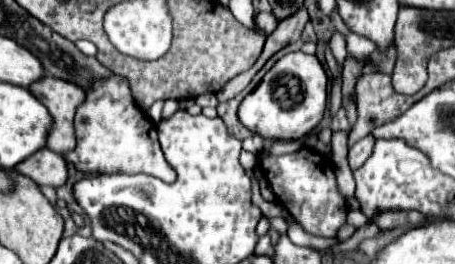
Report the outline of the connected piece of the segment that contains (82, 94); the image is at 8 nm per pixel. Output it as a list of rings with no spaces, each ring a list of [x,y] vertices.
[[[52,77],[36,81],[30,91],[46,105],[54,119],[48,149],[58,155],[70,153],[70,149],[76,147],[74,115],[78,105],[86,101],[86,91],[82,91],[82,87],[74,87],[74,83],[66,83],[62,79]]]

